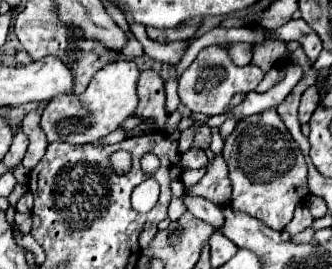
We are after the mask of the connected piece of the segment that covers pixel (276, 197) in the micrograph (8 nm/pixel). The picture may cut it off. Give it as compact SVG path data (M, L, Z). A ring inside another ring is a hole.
M276 109L238 121L236 129L224 139L222 157L228 163L232 181L230 207L256 217L270 229L282 231L292 221L298 201L306 201L308 197L308 167Z

